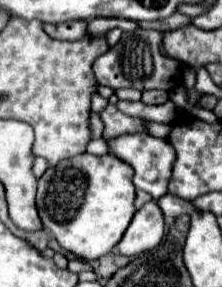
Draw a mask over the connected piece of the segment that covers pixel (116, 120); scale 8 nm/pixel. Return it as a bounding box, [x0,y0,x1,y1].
[101,104,147,142]

